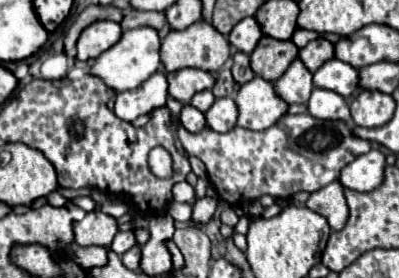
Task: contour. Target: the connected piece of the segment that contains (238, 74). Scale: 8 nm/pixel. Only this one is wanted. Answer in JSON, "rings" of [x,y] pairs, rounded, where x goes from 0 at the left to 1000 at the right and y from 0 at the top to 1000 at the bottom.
{"rings":[[[594,183],[589,198],[584,198],[584,219],[589,219],[589,234],[584,234],[584,284],[594,291],[594,299],[619,299],[619,291],[629,291],[634,277],[639,277],[639,263],[634,263],[634,248],[629,248],[629,219],[624,219],[624,198],[614,198],[614,191],[604,191],[604,183]]]}

